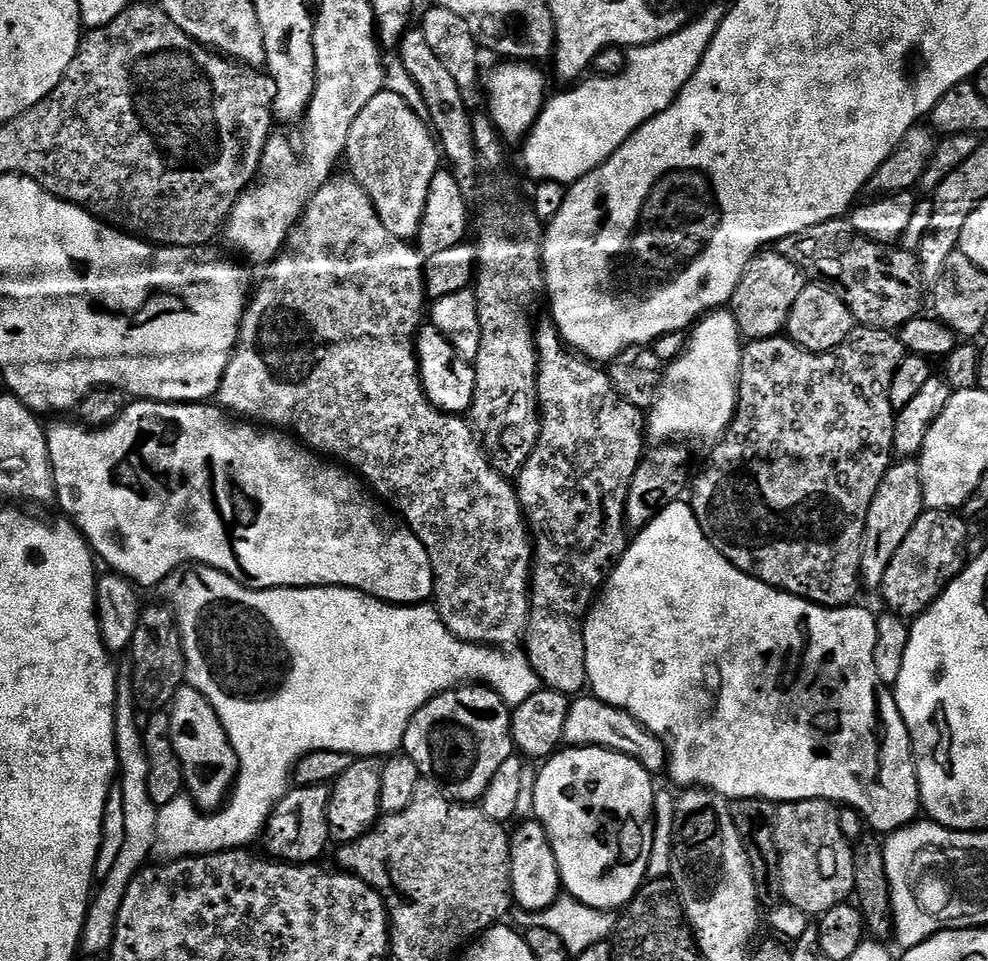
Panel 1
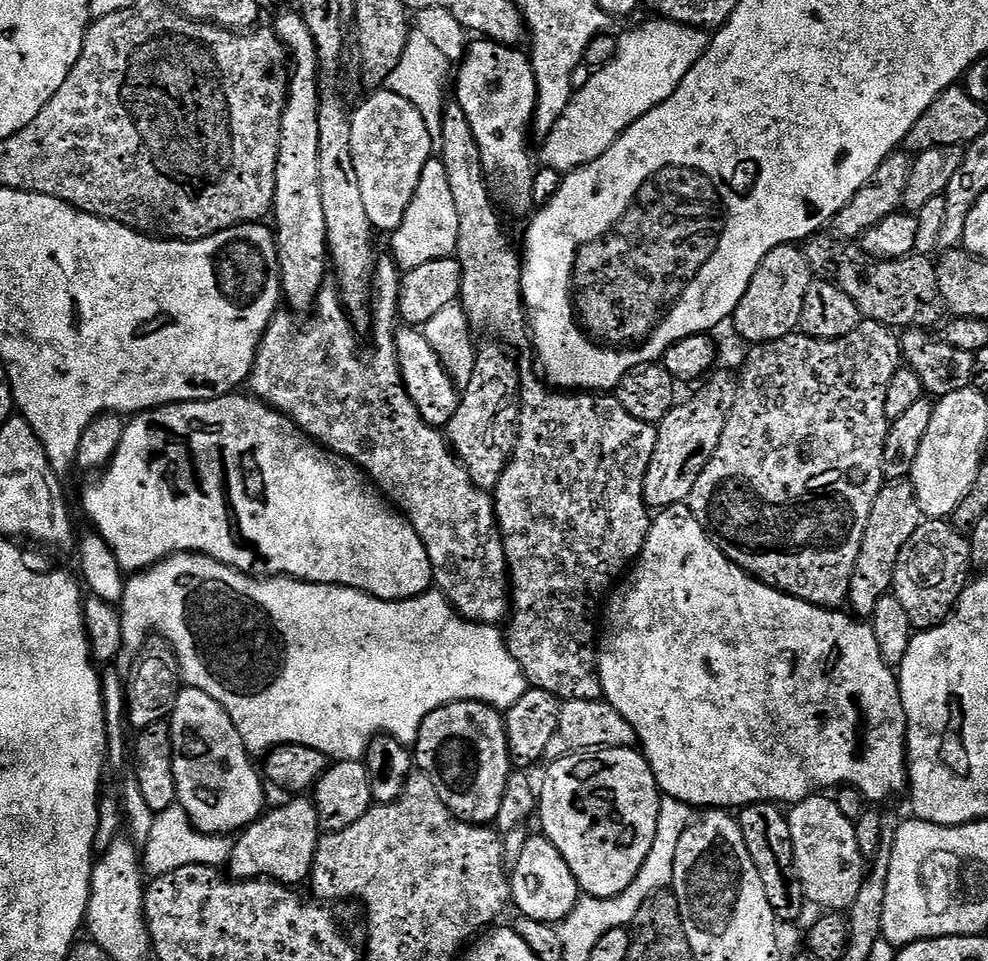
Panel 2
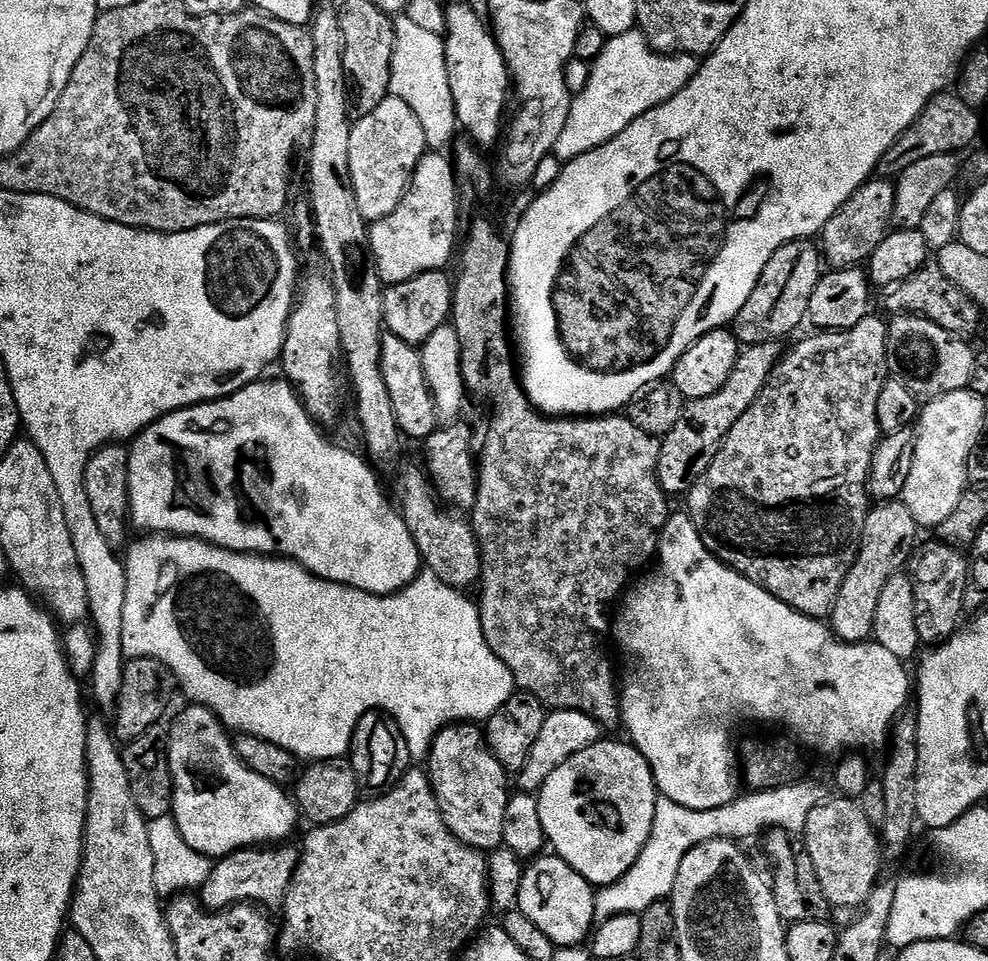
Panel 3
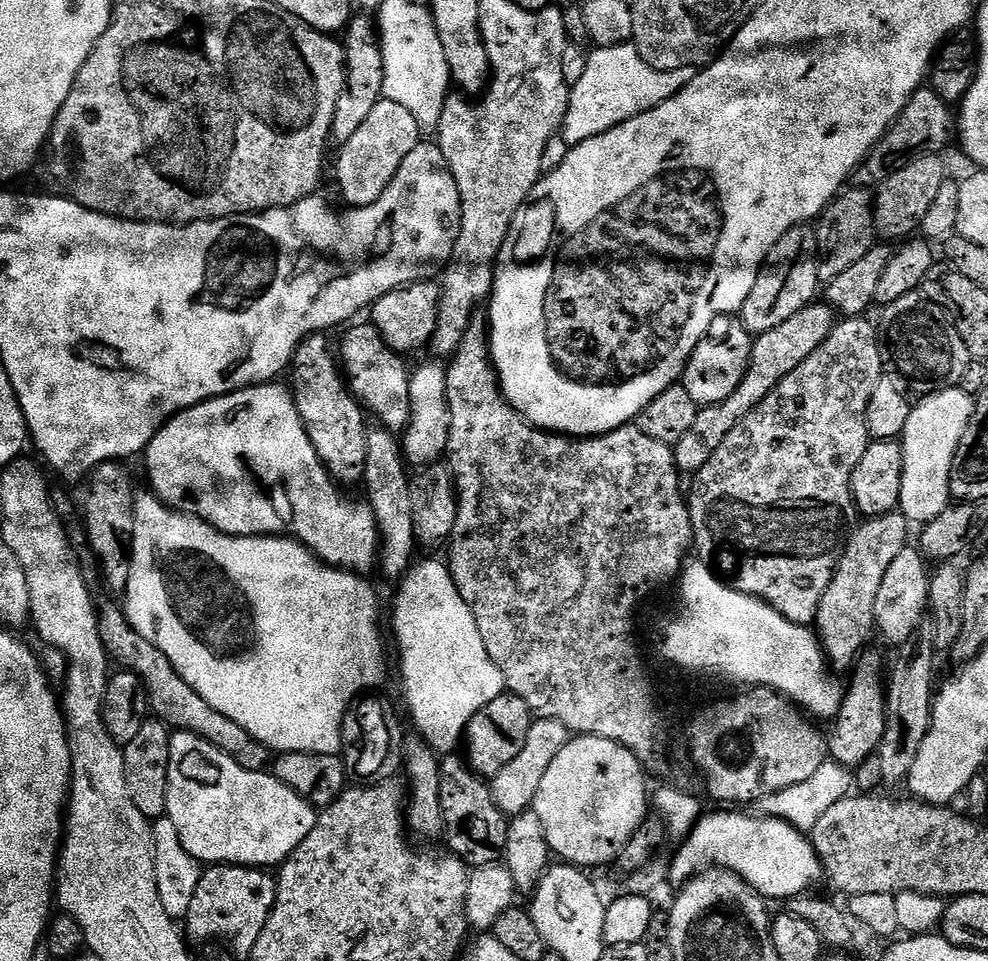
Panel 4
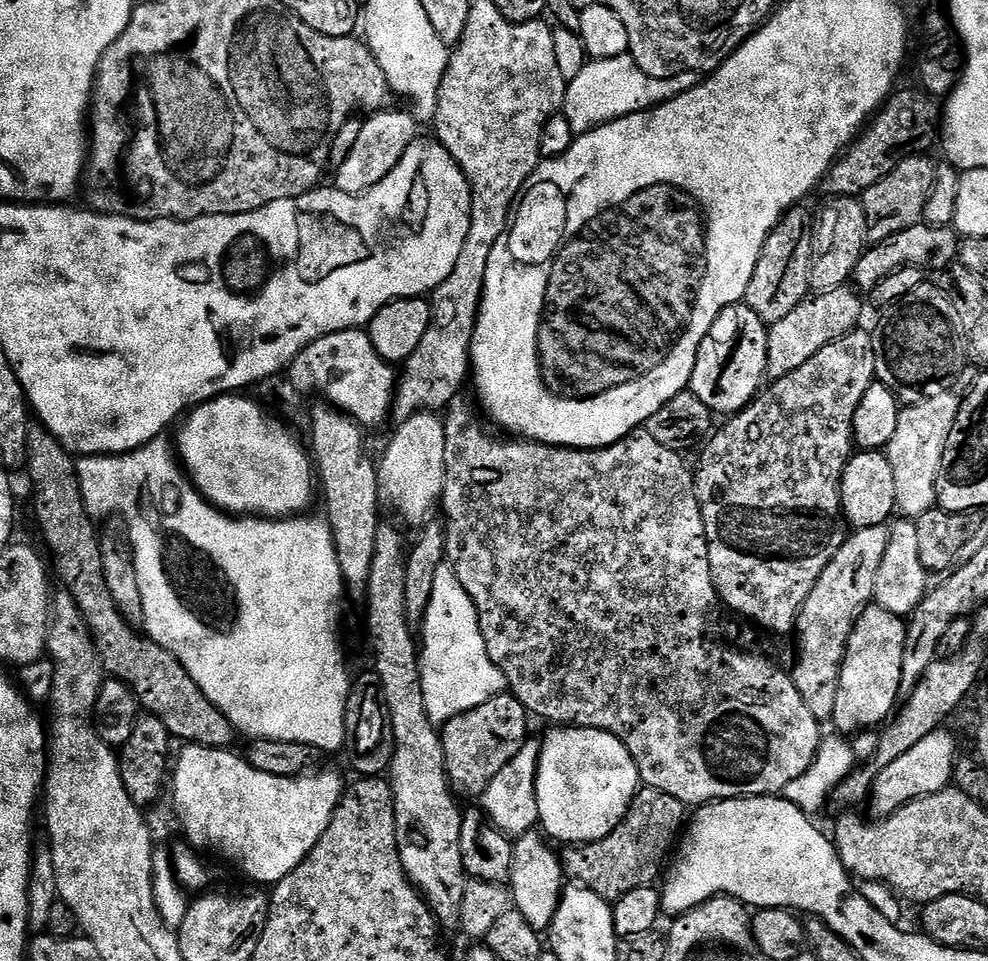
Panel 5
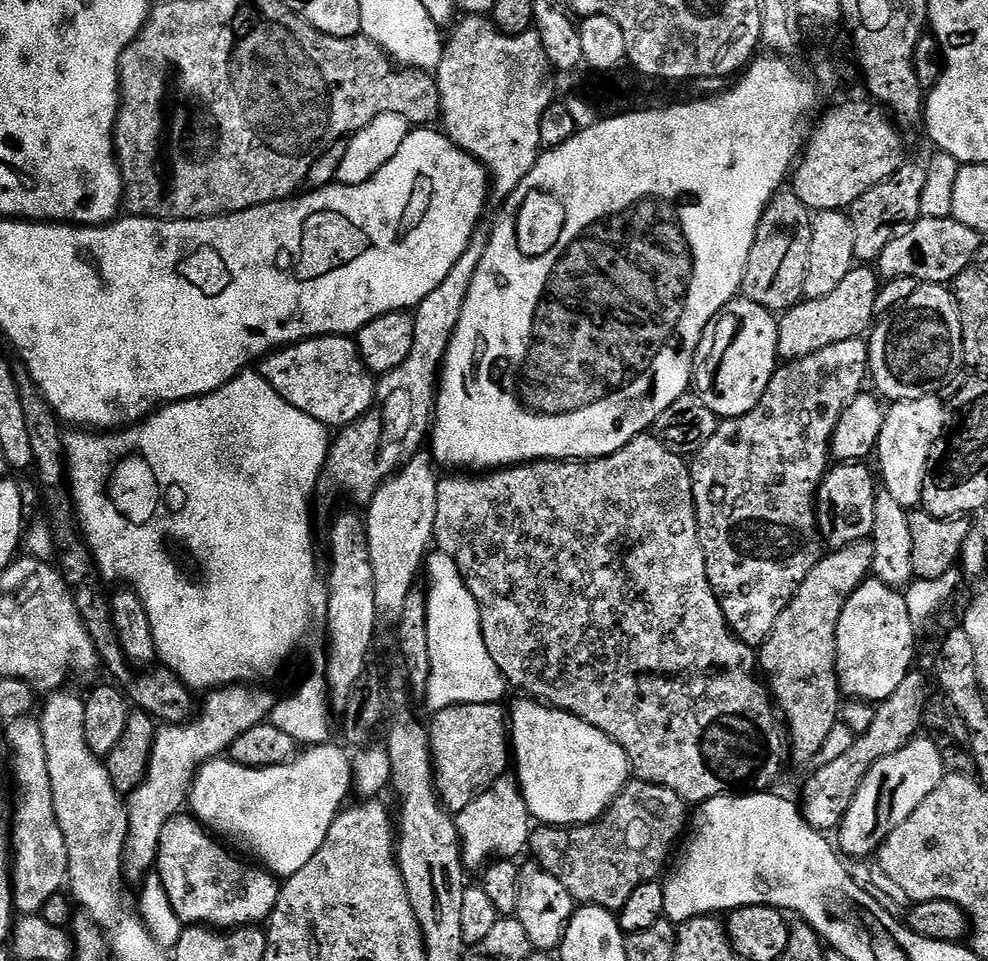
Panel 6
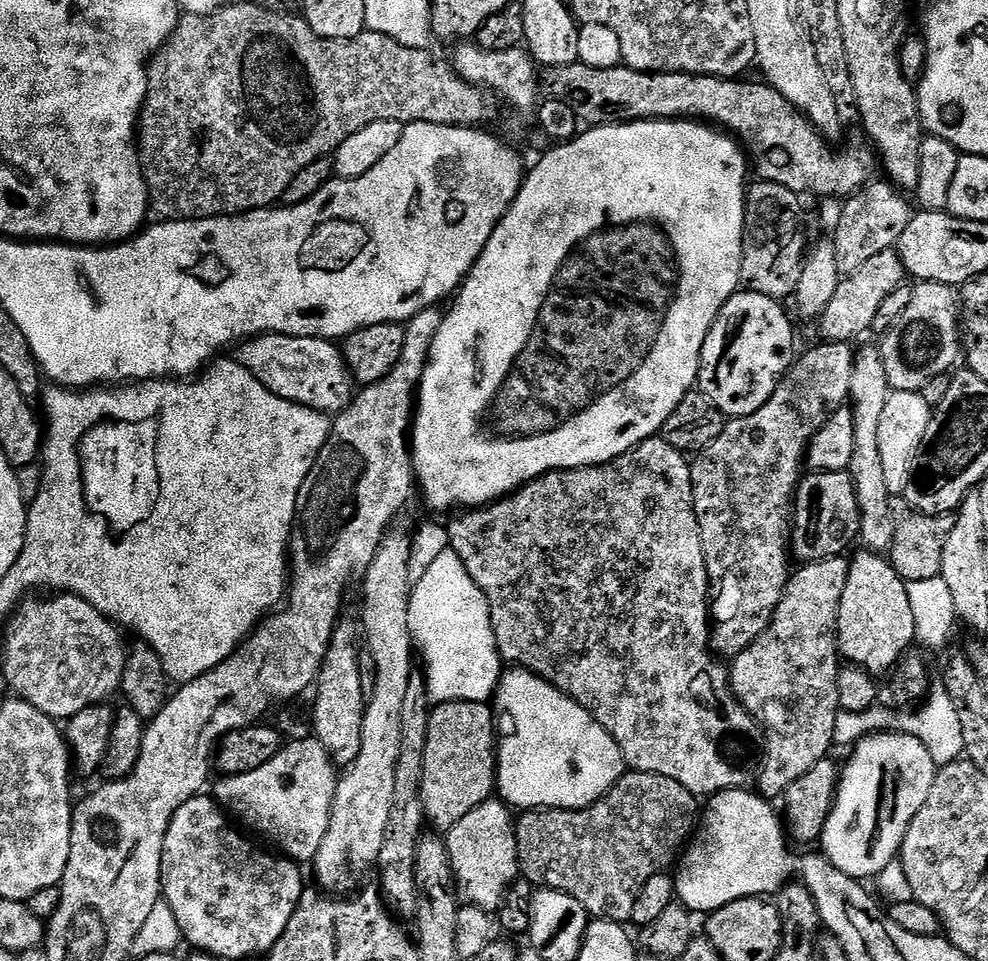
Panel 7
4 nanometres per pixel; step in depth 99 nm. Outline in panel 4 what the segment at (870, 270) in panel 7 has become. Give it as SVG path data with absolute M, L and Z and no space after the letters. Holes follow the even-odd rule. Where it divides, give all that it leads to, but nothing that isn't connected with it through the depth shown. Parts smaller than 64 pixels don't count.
M813 302L798 310L798 314L786 318L786 322L774 326L774 330L759 333L753 339L752 357L738 390L734 390L734 394L730 394L730 398L722 402L701 407L690 432L673 447L676 467L681 473L699 472L717 452L730 430L734 430L734 426L738 426L738 422L742 422L746 414L753 412L764 401L766 394L770 394L770 390L774 390L774 386L778 386L778 382L786 378L786 374L798 370L798 366L802 366L802 362L806 362L806 358L810 358L810 354L814 354L818 346L822 346L822 342L826 342L837 323L837 313L827 303Z

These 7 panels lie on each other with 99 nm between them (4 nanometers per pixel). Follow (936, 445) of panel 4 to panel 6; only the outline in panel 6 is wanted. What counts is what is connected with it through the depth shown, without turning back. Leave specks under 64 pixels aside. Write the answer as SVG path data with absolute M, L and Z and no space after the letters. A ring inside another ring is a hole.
M933 394L913 400L895 401L885 411L882 422L882 434L876 443L875 459L880 459L878 476L882 481L883 491L898 502L898 506L909 510L921 507L922 486L928 469L928 459L934 446L944 433L946 404L939 395Z

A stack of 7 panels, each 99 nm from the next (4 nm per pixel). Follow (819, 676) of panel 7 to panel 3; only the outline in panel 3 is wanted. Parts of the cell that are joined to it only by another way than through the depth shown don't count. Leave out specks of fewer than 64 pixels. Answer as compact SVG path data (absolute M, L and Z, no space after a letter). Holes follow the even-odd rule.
M900 500L877 503L869 511L858 540L858 551L830 613L830 628L838 639L848 644L863 644L873 635L878 598L890 577L897 575L899 568L896 567L900 564L900 555L903 554L904 548L917 543L916 532L918 533L916 520Z

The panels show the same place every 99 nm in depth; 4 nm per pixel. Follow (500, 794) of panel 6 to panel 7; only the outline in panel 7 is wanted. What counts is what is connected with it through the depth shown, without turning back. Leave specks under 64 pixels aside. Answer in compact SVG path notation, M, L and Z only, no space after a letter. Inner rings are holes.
M493 798L482 806L470 810L470 814L466 814L466 818L462 818L462 822L458 822L458 826L454 826L446 834L448 857L452 863L459 899L465 905L480 907L489 914L495 913L503 905L510 892L508 887L515 882L516 876L518 880L521 875L520 859L516 849L516 826L514 816L511 814L513 815L509 805L499 798Z

